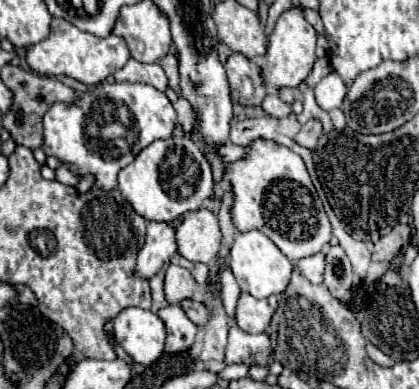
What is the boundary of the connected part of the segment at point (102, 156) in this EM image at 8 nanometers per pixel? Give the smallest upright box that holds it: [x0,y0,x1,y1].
[44,82,176,190]

